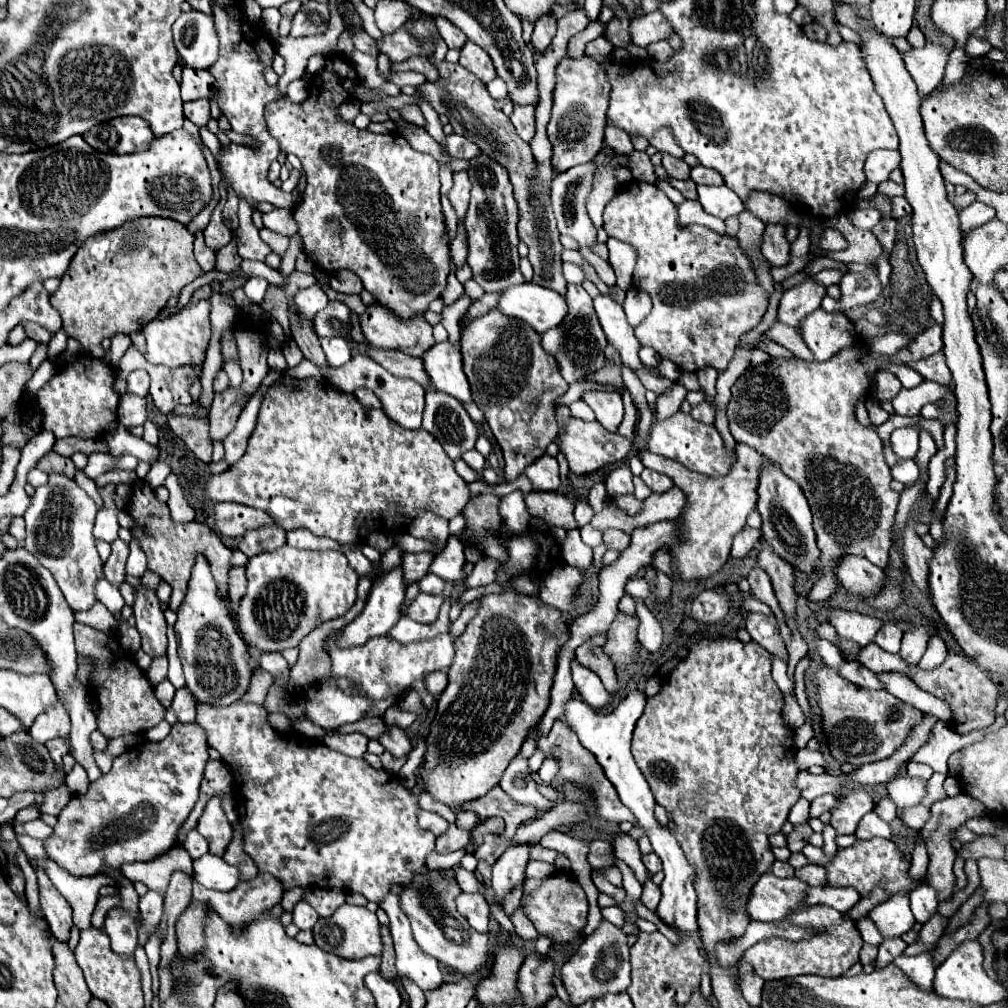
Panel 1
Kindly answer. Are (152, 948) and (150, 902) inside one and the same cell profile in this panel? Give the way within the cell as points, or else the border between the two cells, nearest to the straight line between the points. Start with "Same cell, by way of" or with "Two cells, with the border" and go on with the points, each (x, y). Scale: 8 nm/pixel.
Two cells, with the border (144, 947), (147, 941), (149, 940), (151, 934), (159, 926)

